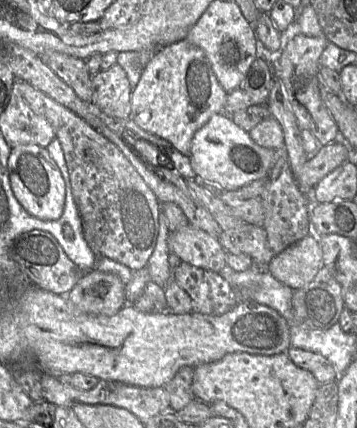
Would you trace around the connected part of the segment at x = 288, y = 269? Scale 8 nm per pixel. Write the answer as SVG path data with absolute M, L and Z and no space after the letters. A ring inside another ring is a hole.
M312 232L273 257L267 271L294 290L308 285L323 266L320 240Z

